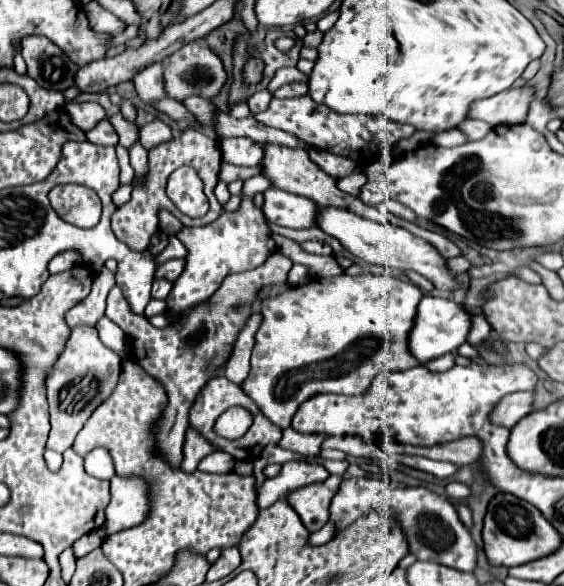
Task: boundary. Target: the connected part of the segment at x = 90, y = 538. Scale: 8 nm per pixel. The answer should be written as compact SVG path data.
M95 529L95 531L91 531L91 533L85 533L79 541L75 541L75 545L73 545L73 553L75 553L75 557L81 557L81 555L85 555L85 553L91 553L93 549L97 549L101 543L103 543L103 539L107 537L107 533L103 531L103 529Z

